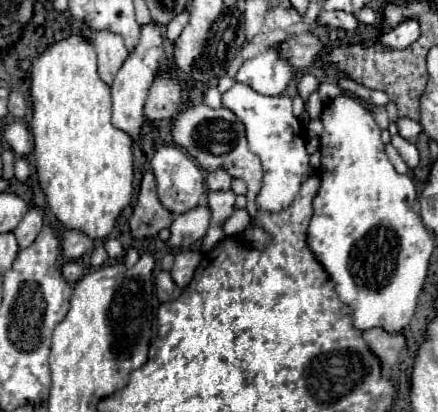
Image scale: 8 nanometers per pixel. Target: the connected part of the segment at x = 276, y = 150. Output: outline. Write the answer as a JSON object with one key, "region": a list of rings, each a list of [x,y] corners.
{"region":[[[235,83],[227,93],[223,93],[223,105],[245,125],[249,149],[263,163],[263,187],[257,195],[257,207],[265,211],[283,211],[299,193],[309,167],[309,153],[305,151],[307,133],[291,111],[291,99],[285,93],[267,97],[253,91],[249,85]]]}

